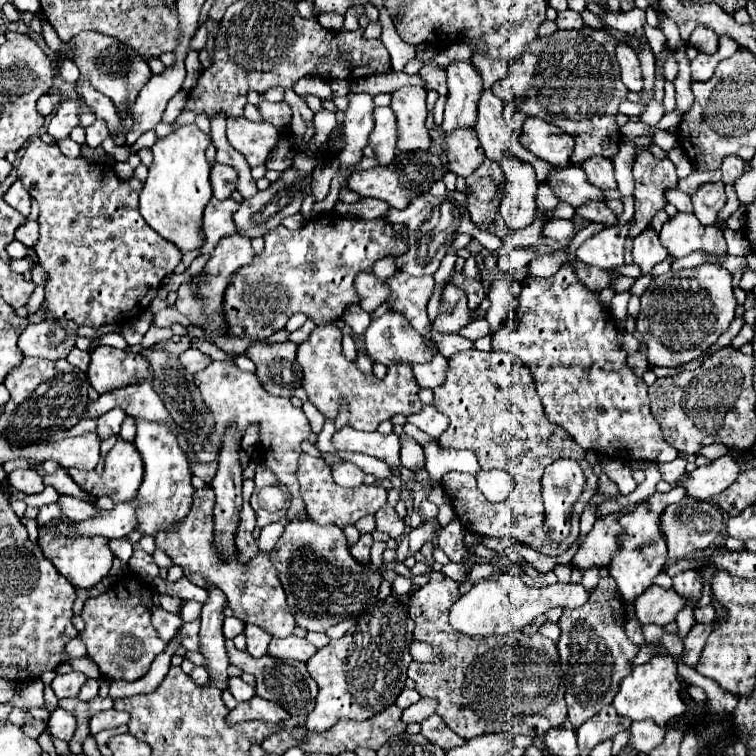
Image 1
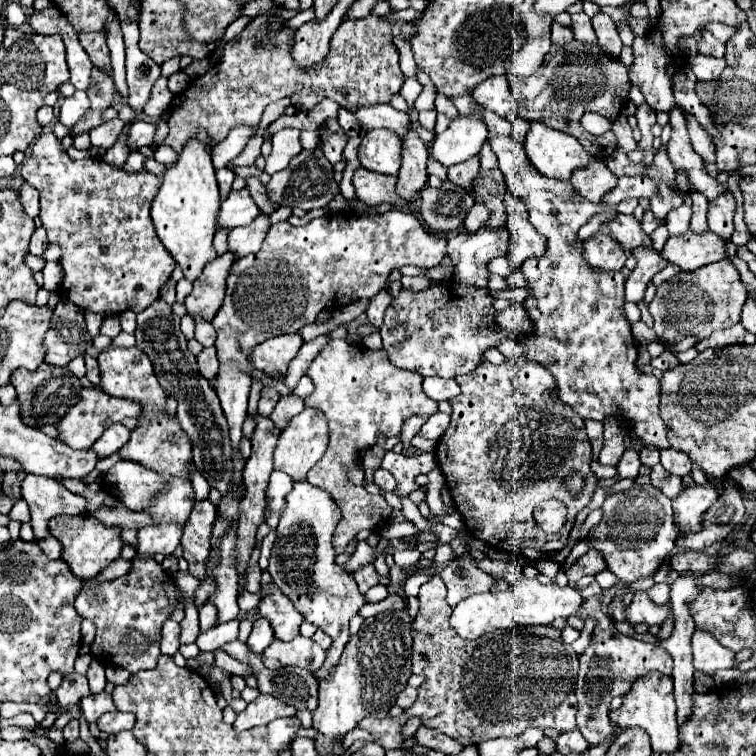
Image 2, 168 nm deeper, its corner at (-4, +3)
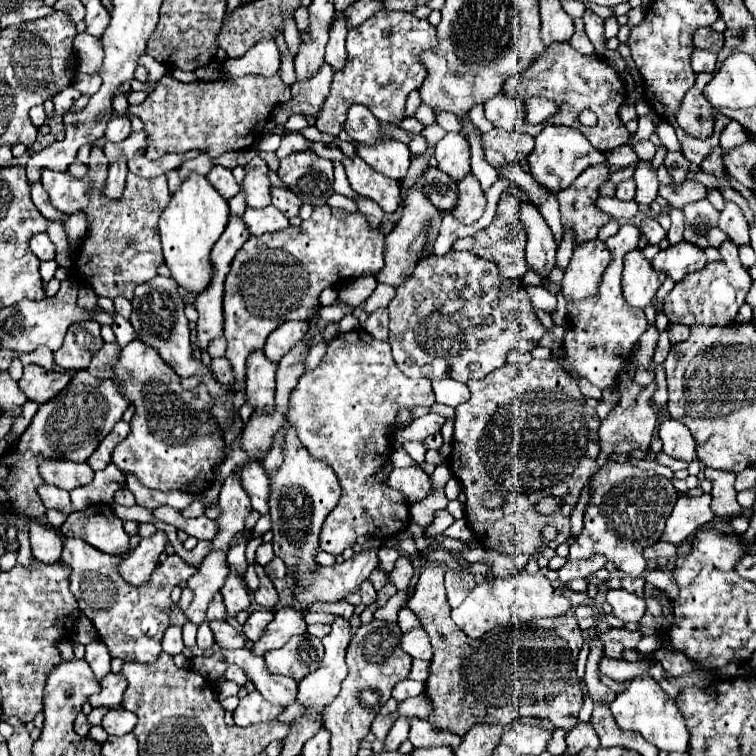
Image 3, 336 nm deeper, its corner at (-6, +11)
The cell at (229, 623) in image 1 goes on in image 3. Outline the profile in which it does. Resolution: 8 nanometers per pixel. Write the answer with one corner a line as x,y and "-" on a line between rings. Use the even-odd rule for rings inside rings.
205,620
203,624
199,624
199,630
197,630
197,646
201,650
207,650
207,648
213,648
213,644
215,644
215,638
209,628
209,622

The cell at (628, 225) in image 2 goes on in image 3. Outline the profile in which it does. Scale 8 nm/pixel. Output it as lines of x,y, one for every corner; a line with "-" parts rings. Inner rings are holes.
645,218
637,228
645,236
647,244
659,244
667,236
667,232
659,226
659,222
655,218

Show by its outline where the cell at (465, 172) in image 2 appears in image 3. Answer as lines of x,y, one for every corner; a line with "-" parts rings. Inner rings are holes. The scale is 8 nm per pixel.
467,174
459,182
459,204
453,210
457,218
461,218
465,224
473,224
485,210
485,194
479,186
479,180
473,174

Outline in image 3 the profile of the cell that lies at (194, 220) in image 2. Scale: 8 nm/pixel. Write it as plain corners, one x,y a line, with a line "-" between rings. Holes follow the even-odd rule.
191,172
181,182
179,190
171,194
171,200
159,218
165,264
171,268
171,276
179,286
195,294
205,290
205,286
211,280
209,252
223,234
227,222
229,222
227,200
209,184
205,176

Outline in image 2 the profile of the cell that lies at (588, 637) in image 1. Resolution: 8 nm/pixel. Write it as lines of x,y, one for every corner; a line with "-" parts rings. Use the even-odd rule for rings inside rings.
603,596
585,600
585,604
579,610
583,616
591,616
597,620
595,630
591,634
591,644
589,644
587,652
583,656
579,656
581,668
579,668
579,676
575,682
575,696
579,702
577,728
581,730
583,738
591,746
601,744
603,740
607,740
607,736
613,736
613,728
611,728
607,714
609,714
609,704
615,696
625,696
631,690
631,684
639,676
645,676
647,672
661,672
665,676
671,676
671,672
673,672
673,660
665,648
659,648
659,646
647,644
647,642
639,642
639,640
623,636
615,630
613,620
605,612
605,608
601,608
601,598

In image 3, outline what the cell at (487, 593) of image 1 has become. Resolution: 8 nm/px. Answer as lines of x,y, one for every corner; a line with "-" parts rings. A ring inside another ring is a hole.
519,572
513,578
507,580
485,580
483,584
477,584
471,594
465,598
465,602
451,612
451,618
469,638
481,638
485,632
493,630
495,626
507,626
517,624
519,620
531,620
531,618
543,618
543,616
561,616
571,608
569,596
557,592
551,582
539,572
535,576
529,576
525,572

